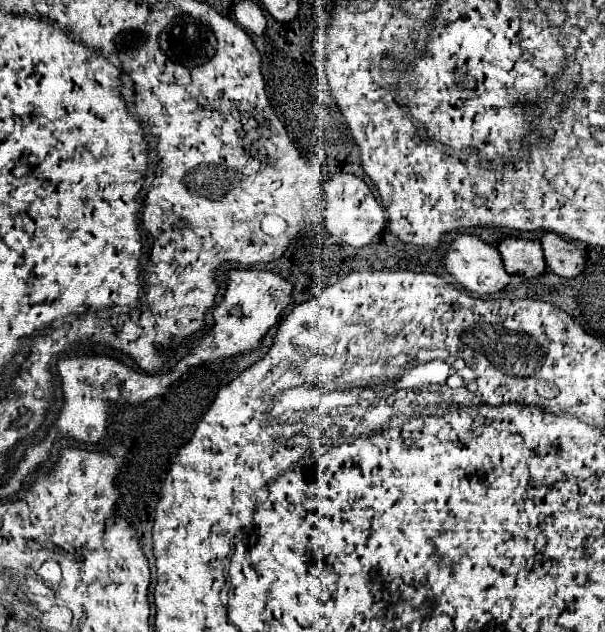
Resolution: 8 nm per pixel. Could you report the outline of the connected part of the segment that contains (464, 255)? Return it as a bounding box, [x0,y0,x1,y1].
[441,233,509,295]

